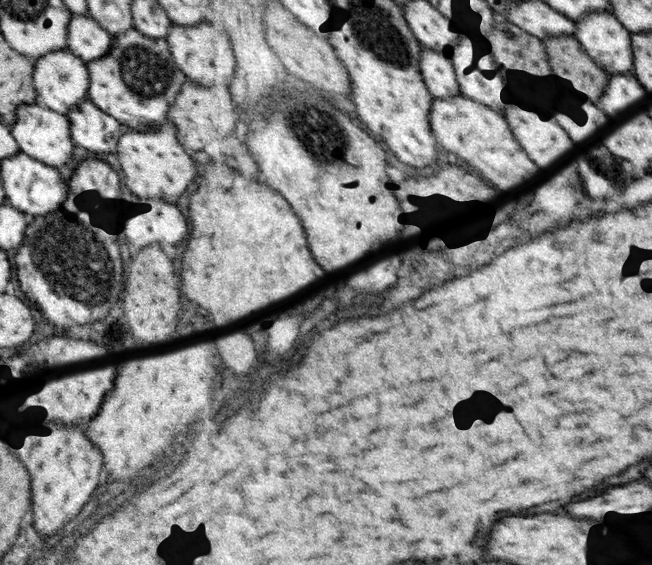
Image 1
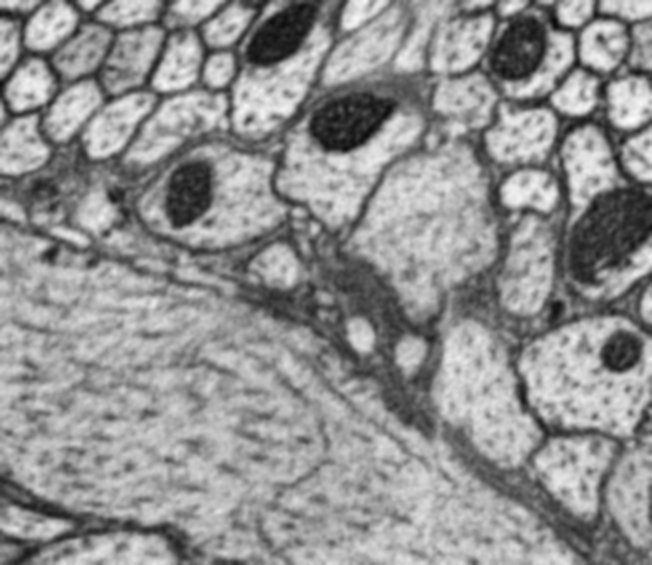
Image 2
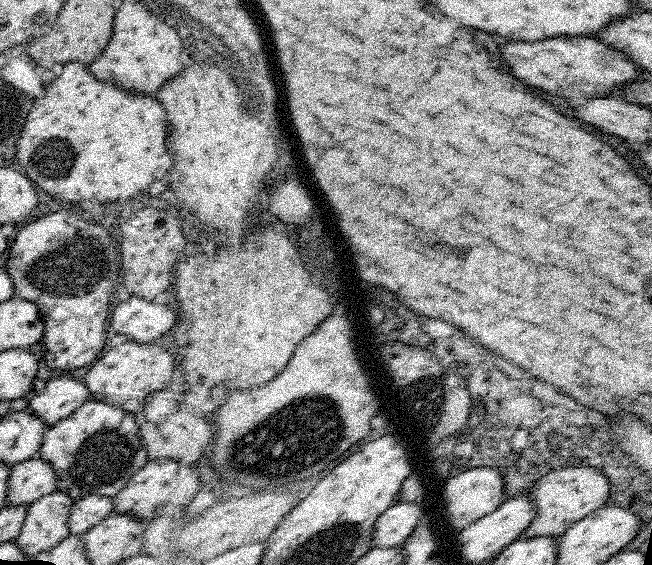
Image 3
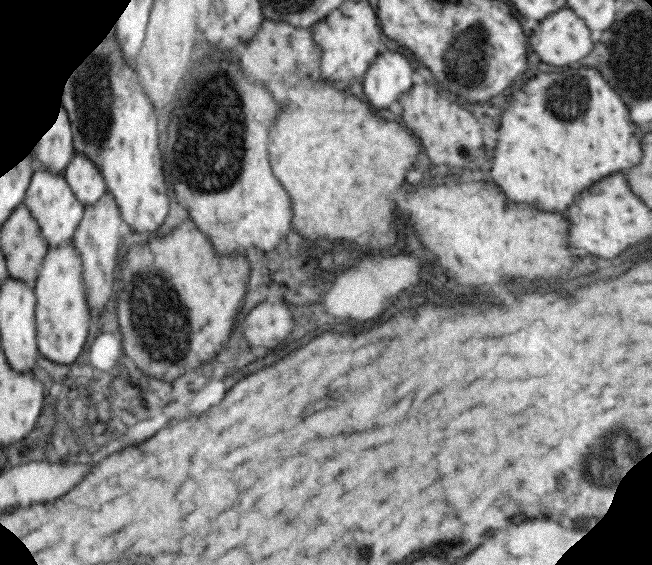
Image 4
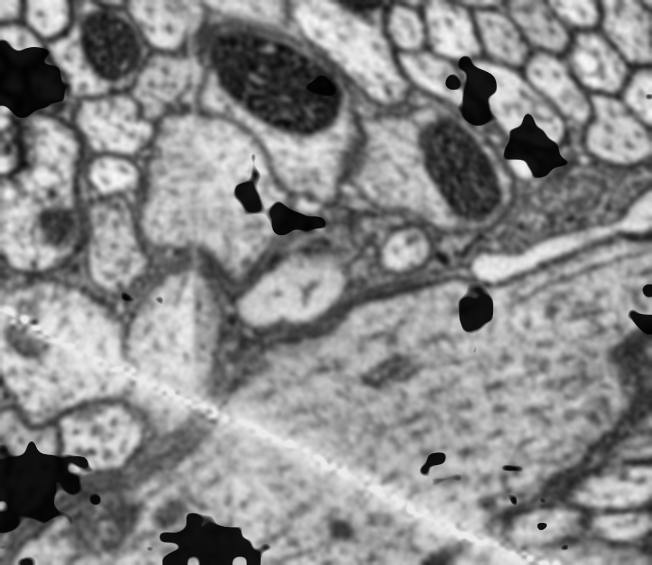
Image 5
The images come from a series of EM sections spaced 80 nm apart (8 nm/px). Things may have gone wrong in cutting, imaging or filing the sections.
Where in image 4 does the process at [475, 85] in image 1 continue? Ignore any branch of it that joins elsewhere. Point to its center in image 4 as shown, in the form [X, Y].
[49, 204]

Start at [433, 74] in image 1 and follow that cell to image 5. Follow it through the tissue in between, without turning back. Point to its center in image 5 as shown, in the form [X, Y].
[408, 29]

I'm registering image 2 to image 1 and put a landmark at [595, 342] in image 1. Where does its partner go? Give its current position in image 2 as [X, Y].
[35, 367]

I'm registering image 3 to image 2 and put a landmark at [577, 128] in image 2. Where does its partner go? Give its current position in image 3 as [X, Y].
[80, 360]

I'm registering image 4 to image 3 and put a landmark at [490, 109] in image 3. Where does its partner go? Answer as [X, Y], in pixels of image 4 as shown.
[387, 529]

